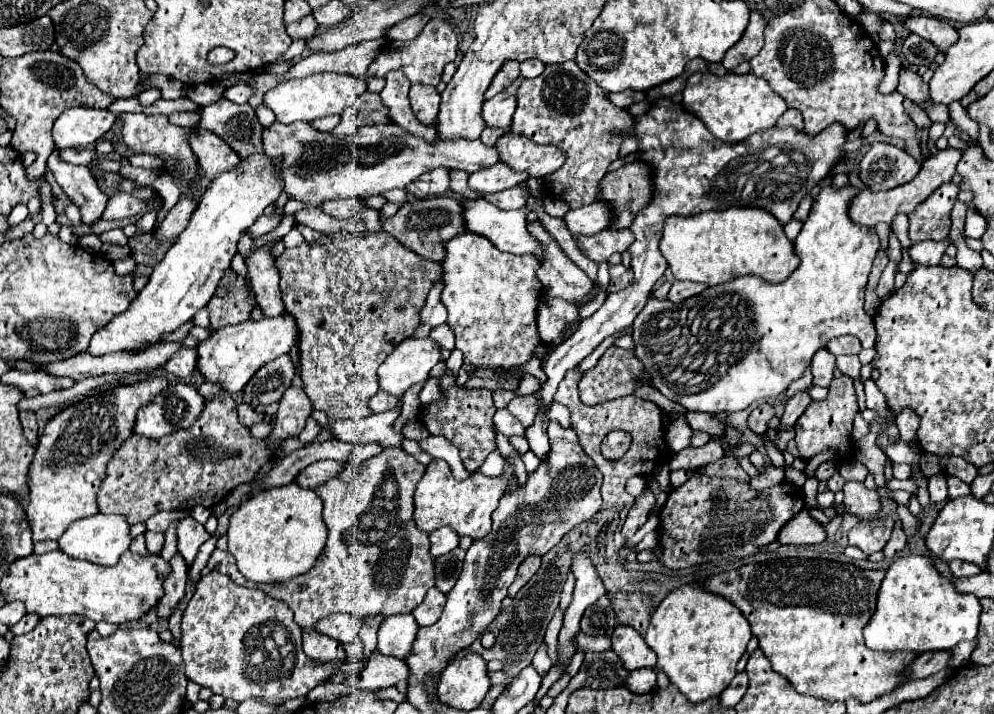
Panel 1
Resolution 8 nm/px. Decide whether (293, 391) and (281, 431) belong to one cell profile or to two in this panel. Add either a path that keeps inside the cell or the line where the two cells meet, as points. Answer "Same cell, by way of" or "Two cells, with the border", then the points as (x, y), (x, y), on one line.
Same cell, by way of (278, 424), (279, 430)

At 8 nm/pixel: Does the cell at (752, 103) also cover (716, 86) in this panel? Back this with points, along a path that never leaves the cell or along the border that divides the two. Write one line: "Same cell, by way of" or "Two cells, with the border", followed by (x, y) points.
Same cell, by way of (748, 103), (732, 98), (726, 87)

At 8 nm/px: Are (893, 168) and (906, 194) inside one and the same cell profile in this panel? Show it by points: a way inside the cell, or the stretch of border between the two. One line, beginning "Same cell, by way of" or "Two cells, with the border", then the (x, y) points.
Two cells, with the border (896, 188), (900, 187), (901, 185), (909, 184), (919, 174), (921, 166)

